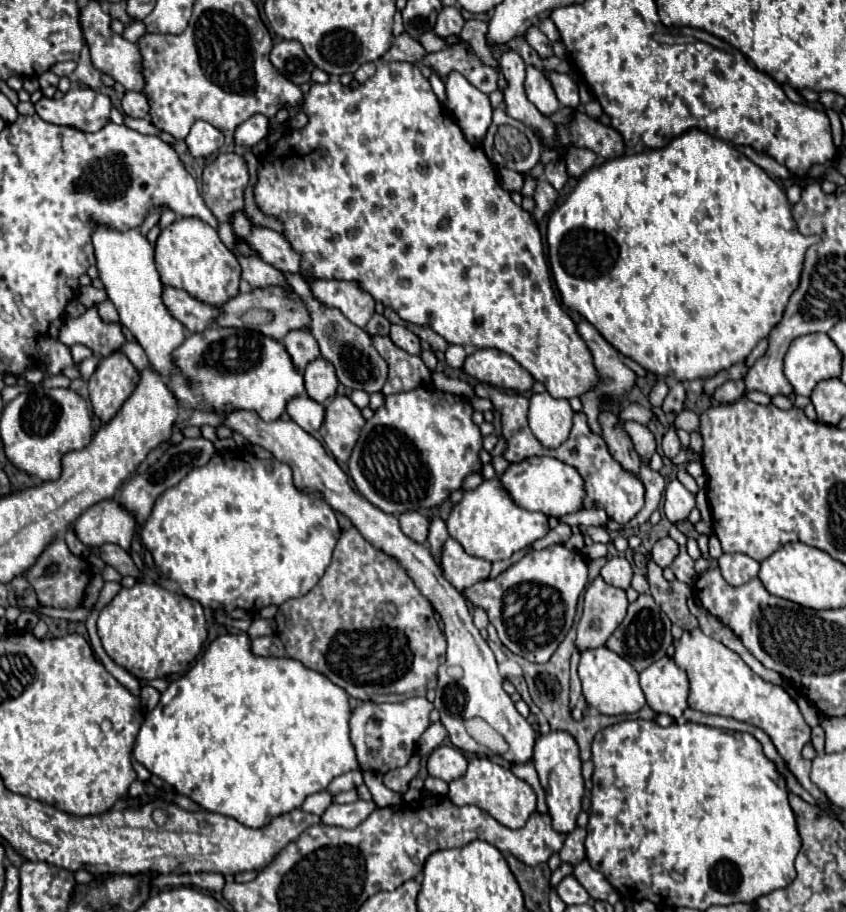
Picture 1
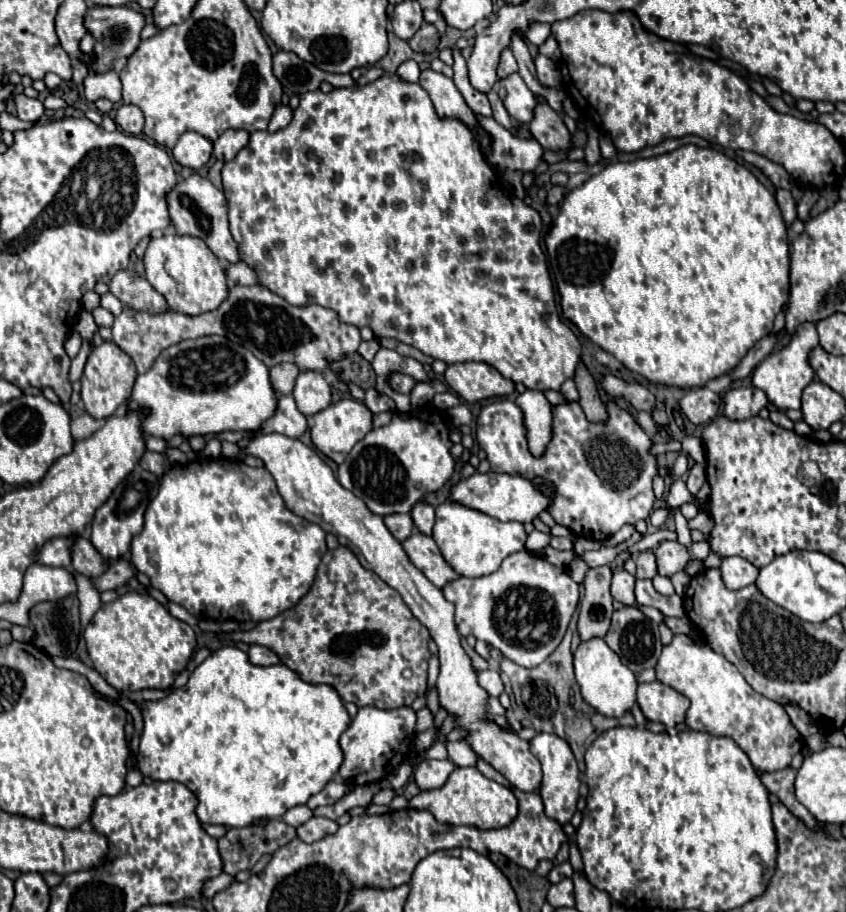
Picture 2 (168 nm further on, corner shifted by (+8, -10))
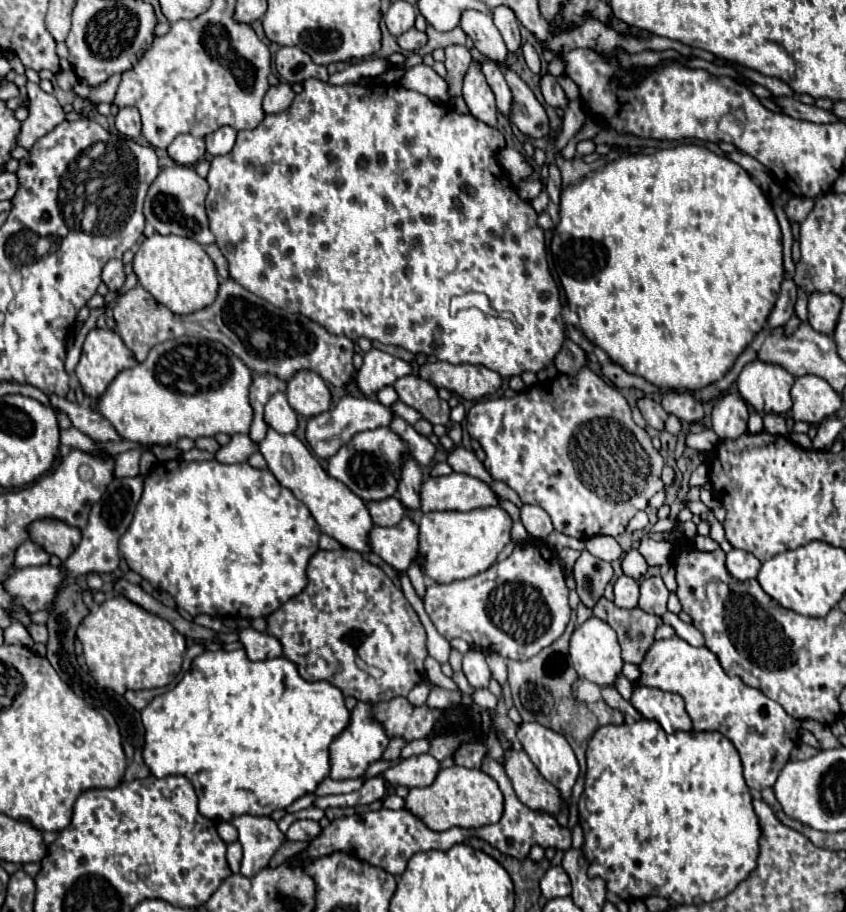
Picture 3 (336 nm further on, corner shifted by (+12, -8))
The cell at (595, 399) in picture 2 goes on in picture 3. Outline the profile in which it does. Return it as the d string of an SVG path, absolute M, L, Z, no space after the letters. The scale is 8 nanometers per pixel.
M565 340L563 346L561 346L561 352L555 356L553 360L555 368L561 372L561 374L569 374L573 376L579 368L585 366L585 352L573 342L573 340Z

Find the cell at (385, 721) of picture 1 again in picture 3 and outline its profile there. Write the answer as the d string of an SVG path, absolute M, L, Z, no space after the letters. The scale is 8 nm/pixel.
M357 702L357 706L351 712L349 726L337 736L329 746L329 760L331 760L331 778L333 780L347 780L347 778L361 778L367 770L367 766L381 758L383 750L387 748L389 738L385 730L373 720L371 704L369 702Z

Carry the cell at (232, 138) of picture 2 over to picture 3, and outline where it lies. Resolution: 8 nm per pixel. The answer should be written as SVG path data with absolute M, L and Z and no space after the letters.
M221 126L219 130L215 130L213 134L205 136L205 144L207 144L207 152L211 156L221 156L221 154L229 154L233 144L235 144L237 132L231 126Z

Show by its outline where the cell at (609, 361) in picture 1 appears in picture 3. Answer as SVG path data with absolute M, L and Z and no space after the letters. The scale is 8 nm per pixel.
M641 398L637 402L637 408L641 410L647 426L655 428L655 430L663 430L665 428L665 420L667 420L667 412L663 410L661 404L653 402L651 398Z

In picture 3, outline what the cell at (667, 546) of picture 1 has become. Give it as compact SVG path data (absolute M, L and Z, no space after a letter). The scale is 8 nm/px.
M635 548L629 550L629 552L625 552L625 556L621 558L621 570L623 570L623 574L625 576L631 576L635 580L641 580L645 576L647 568L649 566L647 566L645 558Z

